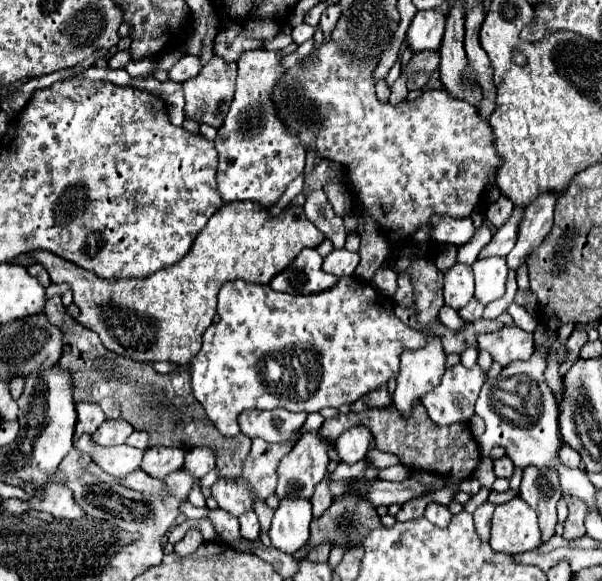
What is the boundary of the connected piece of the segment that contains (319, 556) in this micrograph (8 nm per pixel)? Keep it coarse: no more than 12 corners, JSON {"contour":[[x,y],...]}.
{"contour":[[319,545],[319,549],[307,555],[313,563],[325,563],[329,559],[329,545]]}

